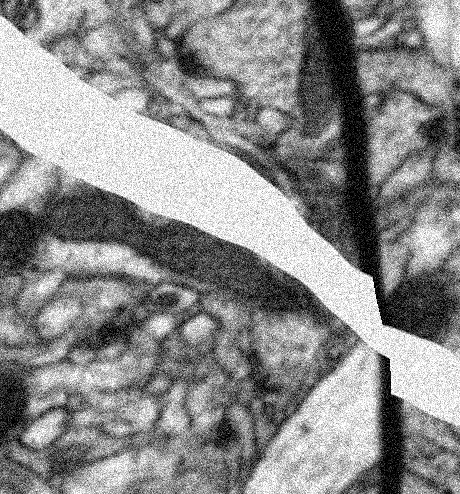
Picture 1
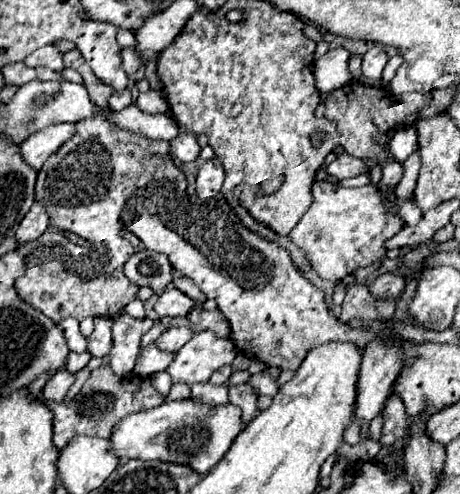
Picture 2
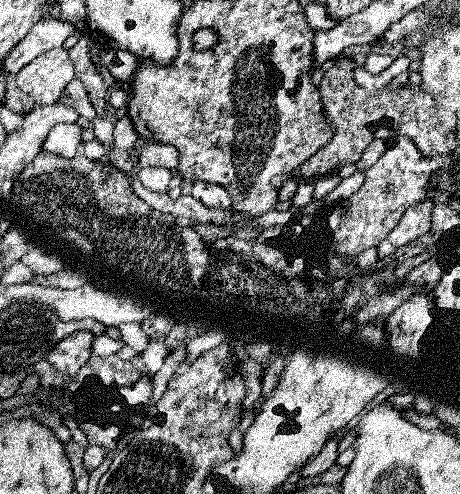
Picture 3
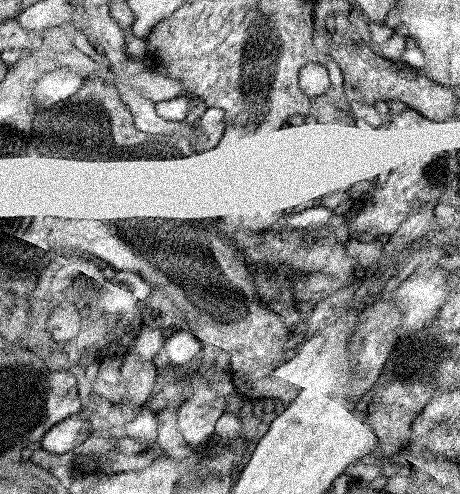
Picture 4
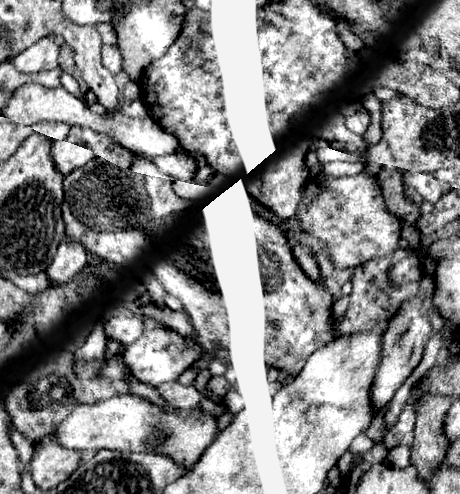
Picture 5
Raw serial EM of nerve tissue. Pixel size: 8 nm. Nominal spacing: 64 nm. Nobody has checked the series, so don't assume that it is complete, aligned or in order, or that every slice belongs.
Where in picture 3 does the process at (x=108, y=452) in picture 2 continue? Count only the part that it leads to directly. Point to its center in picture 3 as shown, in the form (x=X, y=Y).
(x=93, y=459)

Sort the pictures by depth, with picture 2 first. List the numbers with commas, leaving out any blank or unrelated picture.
2, 5, 4, 1, 3

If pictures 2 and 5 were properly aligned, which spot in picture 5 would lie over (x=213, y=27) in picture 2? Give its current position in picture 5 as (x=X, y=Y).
(x=206, y=38)

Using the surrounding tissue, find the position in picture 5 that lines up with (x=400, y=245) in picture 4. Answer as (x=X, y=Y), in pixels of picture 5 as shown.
(x=443, y=217)

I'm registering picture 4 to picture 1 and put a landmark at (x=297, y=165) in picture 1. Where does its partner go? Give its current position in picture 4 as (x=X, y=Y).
(x=244, y=236)

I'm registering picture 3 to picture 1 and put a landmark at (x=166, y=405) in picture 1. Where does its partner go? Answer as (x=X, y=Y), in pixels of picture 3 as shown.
(x=173, y=341)

